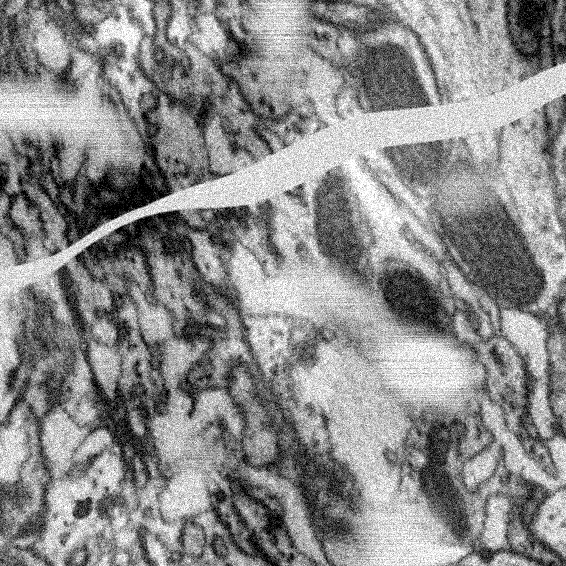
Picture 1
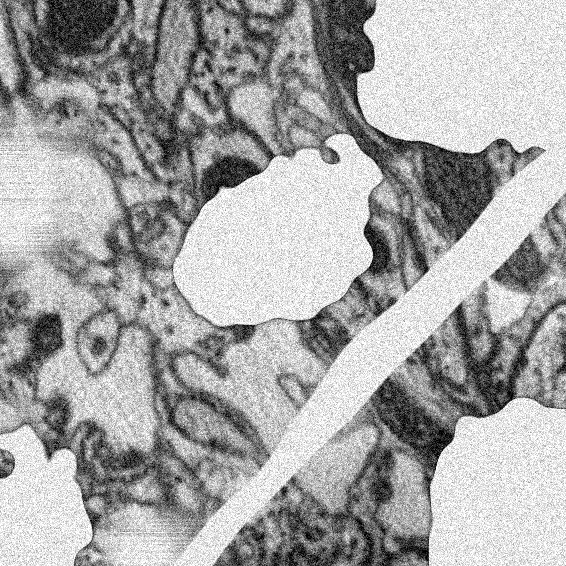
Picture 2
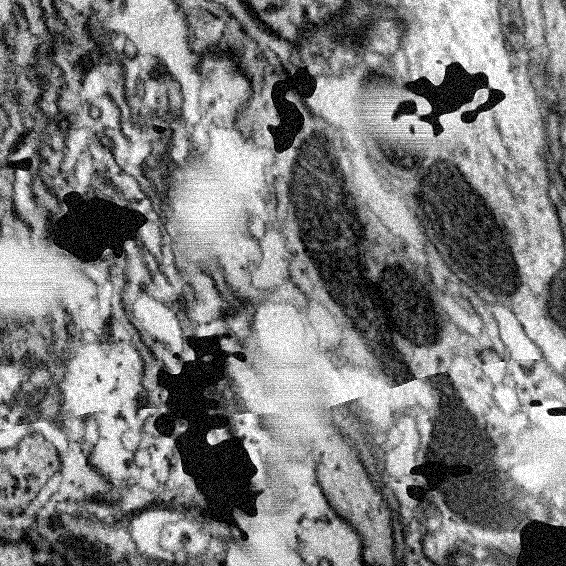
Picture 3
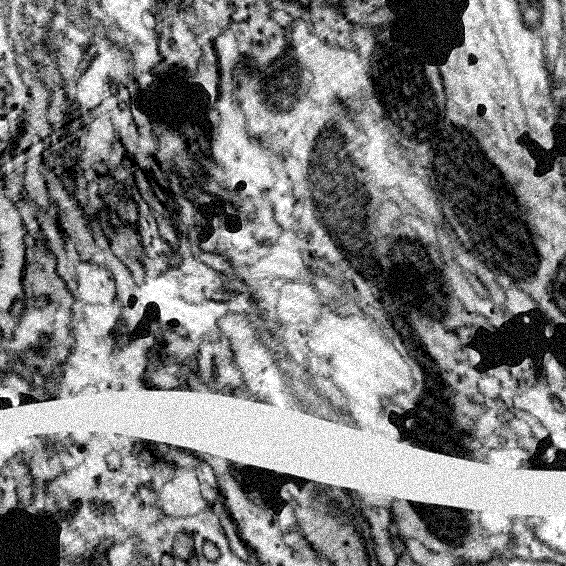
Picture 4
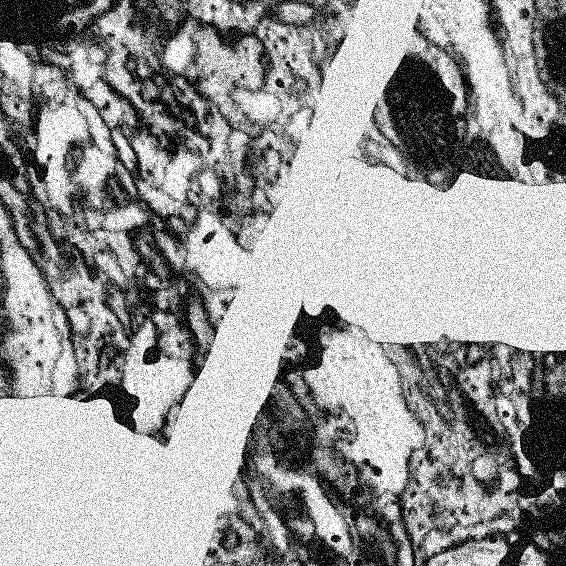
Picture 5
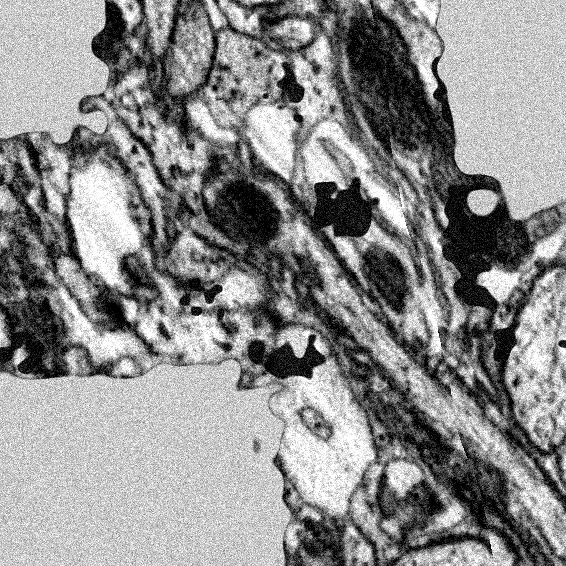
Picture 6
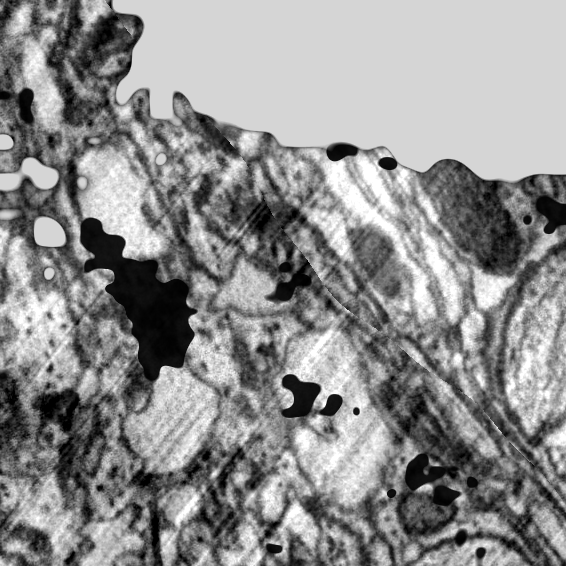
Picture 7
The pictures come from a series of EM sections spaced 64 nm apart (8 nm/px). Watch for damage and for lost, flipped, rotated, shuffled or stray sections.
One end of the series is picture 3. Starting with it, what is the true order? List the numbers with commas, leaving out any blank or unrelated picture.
3, 4, 1, 5, 7, 6, 2

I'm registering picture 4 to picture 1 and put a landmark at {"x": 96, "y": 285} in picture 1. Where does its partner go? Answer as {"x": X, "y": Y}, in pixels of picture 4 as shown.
{"x": 92, "y": 256}

